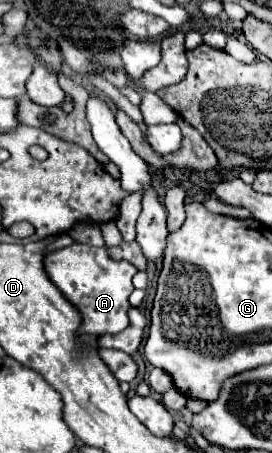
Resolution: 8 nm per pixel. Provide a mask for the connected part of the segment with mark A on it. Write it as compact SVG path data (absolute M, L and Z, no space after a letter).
M71 244L69 248L55 250L45 260L45 270L55 286L67 296L71 304L83 314L81 334L101 336L121 332L127 324L127 310L131 308L129 296L133 292L131 278L137 274L137 268L125 260L109 260L105 248L93 248L87 244Z

